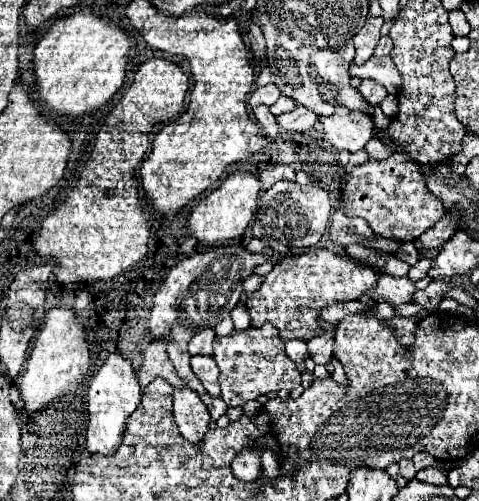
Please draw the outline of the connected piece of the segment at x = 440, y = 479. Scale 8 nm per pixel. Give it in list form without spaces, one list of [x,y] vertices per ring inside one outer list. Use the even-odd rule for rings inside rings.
[[[427,467],[417,473],[417,479],[431,485],[447,485],[447,471],[441,467]]]

